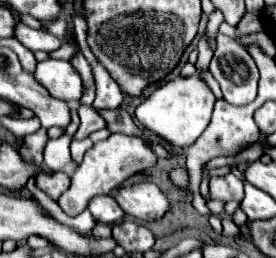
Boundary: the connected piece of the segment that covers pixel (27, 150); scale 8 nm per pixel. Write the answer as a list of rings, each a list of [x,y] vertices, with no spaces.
[[[41,127],[23,138],[24,144],[19,153],[26,161],[40,164],[43,162],[43,151],[48,139],[47,129]]]

